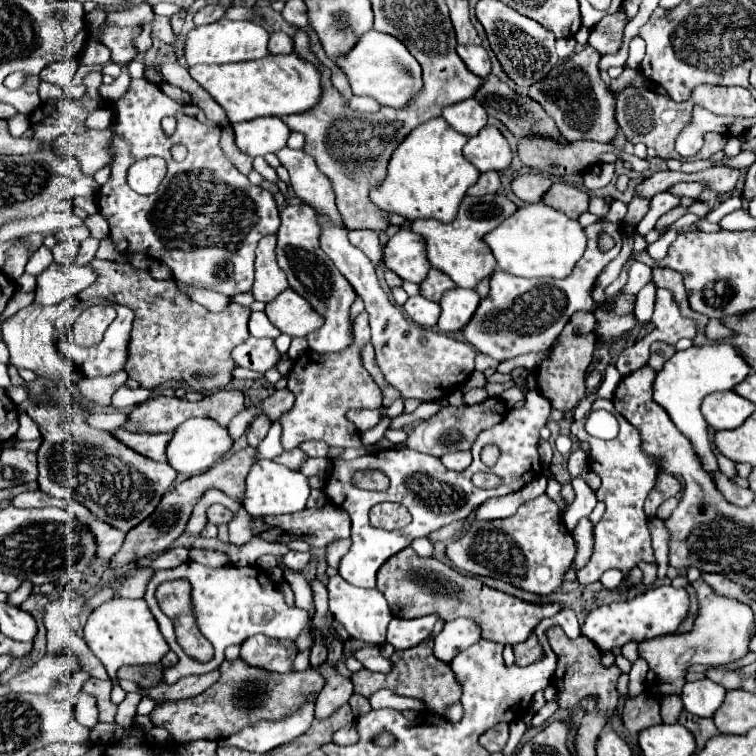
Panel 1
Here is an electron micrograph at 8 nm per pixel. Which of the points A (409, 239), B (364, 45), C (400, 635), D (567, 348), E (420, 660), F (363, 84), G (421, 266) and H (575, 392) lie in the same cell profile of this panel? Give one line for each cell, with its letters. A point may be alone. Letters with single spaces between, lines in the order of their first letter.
A G
B F
C
D H
E

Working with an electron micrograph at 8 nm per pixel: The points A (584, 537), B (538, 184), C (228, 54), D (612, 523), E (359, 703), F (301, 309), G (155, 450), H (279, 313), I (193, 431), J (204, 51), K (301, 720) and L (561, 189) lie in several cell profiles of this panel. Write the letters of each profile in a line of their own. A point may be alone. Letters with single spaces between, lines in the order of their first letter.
A
B
C J
D
E
F H
G
I
K
L

